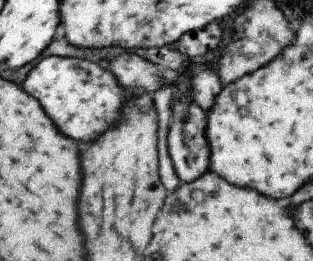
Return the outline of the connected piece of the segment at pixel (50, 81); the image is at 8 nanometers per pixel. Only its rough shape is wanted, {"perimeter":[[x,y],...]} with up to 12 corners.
{"perimeter":[[47,56],[21,88],[63,136],[97,138],[125,92],[107,68]]}

